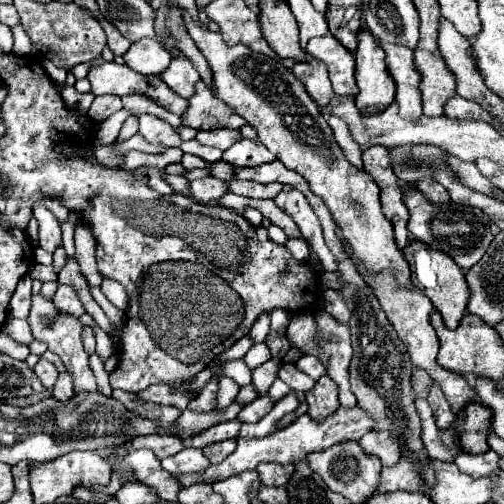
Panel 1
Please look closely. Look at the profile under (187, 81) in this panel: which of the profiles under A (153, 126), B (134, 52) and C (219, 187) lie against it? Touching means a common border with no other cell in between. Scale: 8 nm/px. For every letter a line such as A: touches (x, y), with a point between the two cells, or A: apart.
A: apart
B: touches (166, 67)
C: apart

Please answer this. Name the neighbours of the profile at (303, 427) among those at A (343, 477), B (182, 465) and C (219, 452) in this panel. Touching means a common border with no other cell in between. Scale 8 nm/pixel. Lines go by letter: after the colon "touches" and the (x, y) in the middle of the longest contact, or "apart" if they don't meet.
A: touches (330, 446)
B: touches (194, 472)
C: touches (232, 449)

